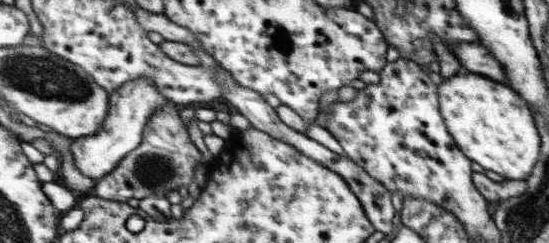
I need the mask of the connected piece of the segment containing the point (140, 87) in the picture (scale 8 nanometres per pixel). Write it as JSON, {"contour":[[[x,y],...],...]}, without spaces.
{"contour":[[[149,77],[133,79],[111,95],[112,111],[108,115],[104,129],[98,135],[90,135],[78,138],[72,145],[72,152],[75,156],[75,164],[78,170],[93,181],[100,181],[107,178],[116,171],[128,155],[143,144],[145,131],[156,111],[160,107],[176,105],[168,97],[160,92],[155,80]]]}

